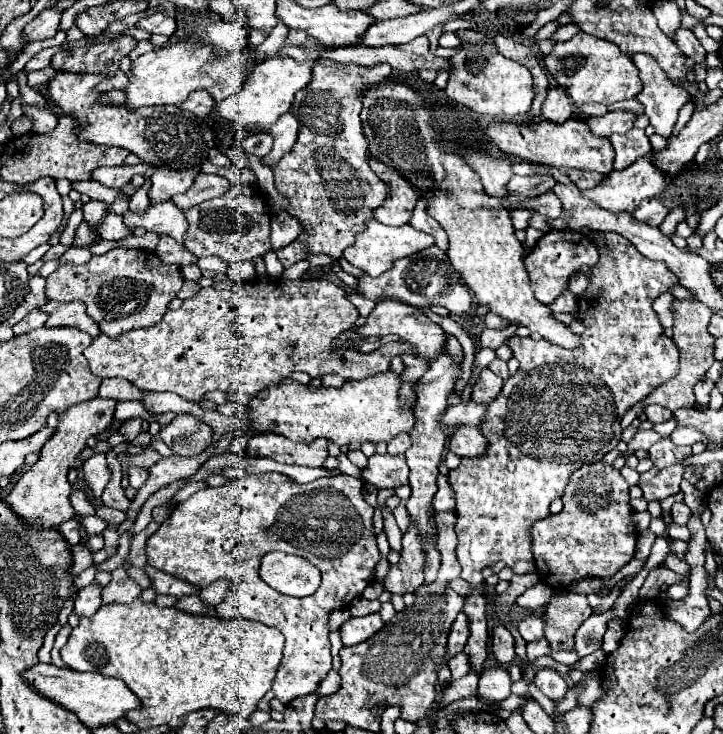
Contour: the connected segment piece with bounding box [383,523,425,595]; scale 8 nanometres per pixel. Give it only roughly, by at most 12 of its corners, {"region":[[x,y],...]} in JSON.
{"region":[[411,523],[397,565],[383,581],[393,595],[423,583],[423,537]]}

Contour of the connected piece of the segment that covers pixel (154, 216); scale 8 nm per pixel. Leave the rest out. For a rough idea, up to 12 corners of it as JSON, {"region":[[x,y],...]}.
{"region":[[163,201],[145,213],[127,213],[125,225],[167,233],[181,241],[187,231],[185,213]]}

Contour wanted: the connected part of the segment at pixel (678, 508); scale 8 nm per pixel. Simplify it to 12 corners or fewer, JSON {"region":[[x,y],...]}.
{"region":[[673,503],[671,515],[677,525],[685,525],[691,511],[685,503]]}

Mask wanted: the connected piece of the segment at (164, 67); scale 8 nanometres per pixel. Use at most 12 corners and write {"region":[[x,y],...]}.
{"region":[[175,43],[137,57],[125,107],[181,105],[215,81],[213,47]]}

